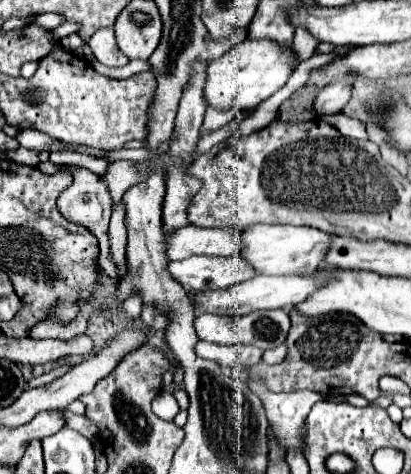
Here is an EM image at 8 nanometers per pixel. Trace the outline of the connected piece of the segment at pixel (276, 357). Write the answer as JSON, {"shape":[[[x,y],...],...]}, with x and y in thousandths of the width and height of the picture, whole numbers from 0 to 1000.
{"shape":[[[681,728],[676,736],[657,736],[657,741],[642,741],[642,749],[637,749],[642,766],[652,766],[652,770],[672,770],[672,766],[686,766],[686,762],[691,762],[691,753],[696,753],[696,728]]]}

